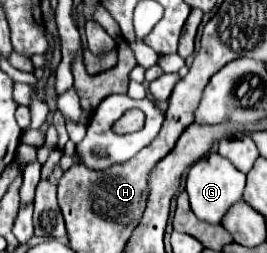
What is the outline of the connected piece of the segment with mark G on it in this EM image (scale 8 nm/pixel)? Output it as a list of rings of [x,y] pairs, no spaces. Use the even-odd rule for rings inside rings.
[[[218,152],[206,154],[202,160],[198,160],[190,168],[188,178],[186,178],[186,192],[190,196],[190,204],[192,204],[194,214],[204,222],[218,224],[222,220],[222,216],[228,212],[228,208],[232,204],[236,204],[238,200],[242,200],[244,182],[246,182],[246,174],[242,174],[234,164],[230,164]]]

